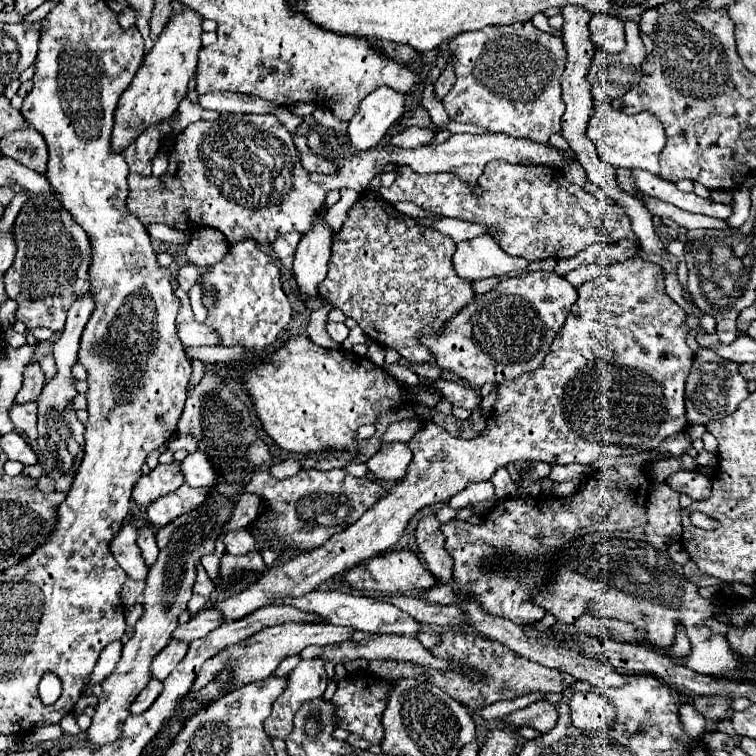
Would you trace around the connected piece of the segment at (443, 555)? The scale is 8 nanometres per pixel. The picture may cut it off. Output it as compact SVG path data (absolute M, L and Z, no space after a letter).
M430 514L420 520L416 528L416 542L422 558L432 574L438 576L440 582L452 580L452 558L444 546L444 534L440 532L440 522L436 514Z

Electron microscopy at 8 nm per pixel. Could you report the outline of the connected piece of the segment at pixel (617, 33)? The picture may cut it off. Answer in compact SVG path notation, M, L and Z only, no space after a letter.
M594 14L588 22L590 40L594 46L602 46L608 52L624 50L624 22L612 14Z

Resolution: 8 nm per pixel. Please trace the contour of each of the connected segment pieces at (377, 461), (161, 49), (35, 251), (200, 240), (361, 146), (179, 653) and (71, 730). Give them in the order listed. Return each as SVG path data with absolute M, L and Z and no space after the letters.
M404 442L384 444L366 464L374 478L378 480L402 480L408 464L412 460L412 450Z
M186 8L180 14L176 14L176 18L172 18L168 30L160 34L154 48L144 56L140 70L136 72L132 84L124 90L114 112L114 128L110 138L110 150L114 154L122 154L122 150L128 148L138 138L138 134L148 126L172 118L180 100L186 96L188 82L196 70L200 52L200 34L202 34L202 16Z
M58 198L56 202L26 200L14 222L12 234L16 238L18 252L16 252L14 264L4 274L4 282L6 282L8 296L18 302L16 318L22 324L26 324L26 328L44 326L54 332L60 332L64 328L66 312L70 310L70 306L78 298L88 294L88 258L92 254L92 248L88 246L88 236L84 234L84 230L80 230L80 226L76 226L76 222L72 222L72 216L60 206Z
M204 228L204 230L196 230L196 234L190 234L188 246L186 246L186 256L188 260L198 266L198 268L208 268L214 266L216 262L220 262L224 258L224 254L228 252L228 240L224 238L224 234L220 234L218 230L212 228Z
M386 86L374 90L360 102L358 114L350 120L348 140L350 146L358 152L370 150L378 146L388 128L396 122L396 118L404 112L404 98L396 94L396 90L388 90Z
M170 642L154 660L152 660L152 666L150 666L150 672L152 672L152 678L156 680L164 680L172 668L186 656L188 652L188 646L184 646L184 642Z
M68 714L60 721L60 726L65 733L71 735L78 735L81 732L79 725L77 724L76 718L72 714Z

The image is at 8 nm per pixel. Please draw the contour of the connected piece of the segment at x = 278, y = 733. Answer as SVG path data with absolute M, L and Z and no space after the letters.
M300 660L300 664L288 674L288 686L274 702L272 714L264 720L264 732L270 738L286 740L294 728L294 714L304 702L320 698L326 684L328 678L324 672L324 660Z

